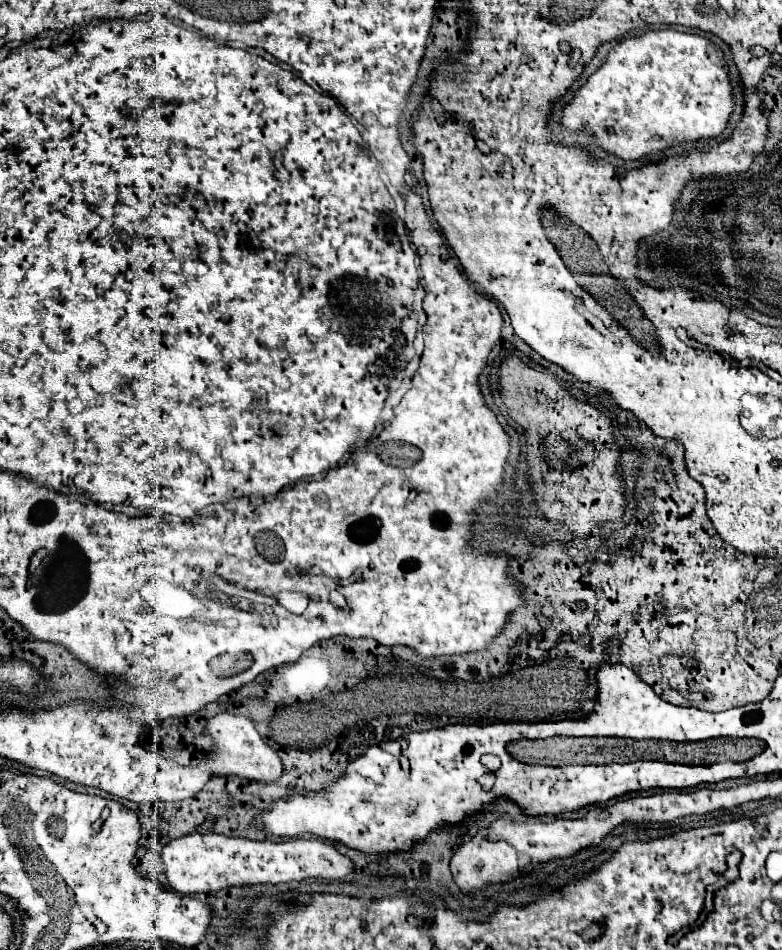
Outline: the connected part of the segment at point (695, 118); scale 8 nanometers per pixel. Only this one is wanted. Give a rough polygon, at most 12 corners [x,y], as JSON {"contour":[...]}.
{"contour":[[646,30],[564,106],[634,162],[720,136],[734,110],[706,38]]}

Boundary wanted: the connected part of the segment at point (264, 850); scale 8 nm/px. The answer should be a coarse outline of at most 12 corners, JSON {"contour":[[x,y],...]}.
{"contour":[[216,832],[168,842],[180,894],[308,878],[354,862],[318,838],[258,842]]}

